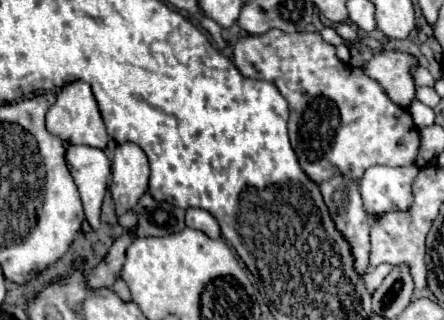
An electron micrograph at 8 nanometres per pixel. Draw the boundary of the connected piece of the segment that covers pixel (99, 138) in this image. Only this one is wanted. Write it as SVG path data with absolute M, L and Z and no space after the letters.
M80 80L60 90L56 102L46 114L46 128L68 144L86 144L92 148L106 148L108 144L108 132L104 128L104 120L100 116L100 108L92 94L92 88Z

